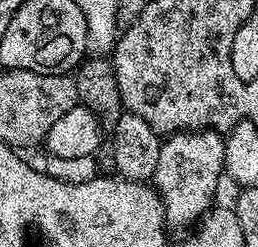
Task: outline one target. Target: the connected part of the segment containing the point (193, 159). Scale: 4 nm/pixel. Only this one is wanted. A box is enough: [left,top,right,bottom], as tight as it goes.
[151,131,225,229]

